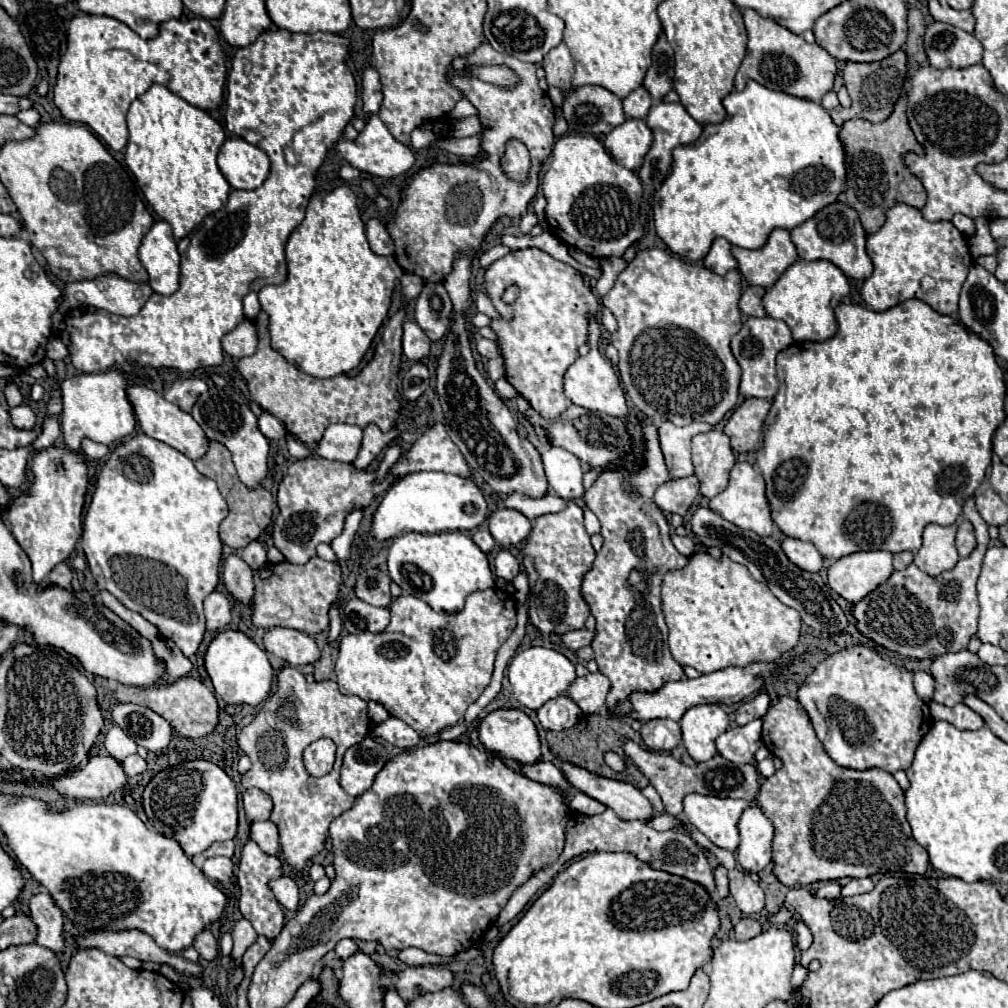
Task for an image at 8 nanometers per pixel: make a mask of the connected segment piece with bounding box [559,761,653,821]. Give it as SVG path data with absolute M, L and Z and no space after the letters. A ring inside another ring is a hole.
M559 761L559 769L575 791L581 791L581 793L597 799L599 803L613 809L619 817L639 819L639 821L651 819L651 815L653 815L651 803L631 783L595 775L569 761Z

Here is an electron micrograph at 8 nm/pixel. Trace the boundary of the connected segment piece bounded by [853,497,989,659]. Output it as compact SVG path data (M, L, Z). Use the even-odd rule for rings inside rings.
M973 497L965 501L963 513L975 527L975 551L967 559L959 559L953 569L943 571L937 577L923 573L915 563L903 571L893 571L887 583L879 585L871 595L853 607L853 617L857 621L855 627L863 637L873 639L877 645L911 659L933 659L941 653L967 649L969 639L977 633L979 601L975 585L981 571L983 553L989 543L989 533L987 523L975 509Z

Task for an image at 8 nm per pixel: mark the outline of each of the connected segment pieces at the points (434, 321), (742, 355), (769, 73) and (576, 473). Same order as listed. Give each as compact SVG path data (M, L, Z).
M425 283L415 305L415 321L431 341L441 341L449 327L451 299L443 283Z
M749 317L745 319L741 331L731 339L731 351L741 365L743 377L741 377L741 393L743 397L759 397L773 401L777 389L779 389L779 379L777 379L777 367L775 367L775 357L779 351L787 349L793 343L789 327L773 317Z
M745 9L743 19L749 41L747 41L747 55L735 75L737 91L743 91L747 79L753 79L767 89L783 91L793 97L817 103L827 91L833 89L833 81L837 75L837 61L821 45L807 43L801 35L795 35L777 21L761 17L755 9Z
M551 447L541 455L543 467L545 467L545 475L549 481L549 487L563 499L571 501L577 497L583 497L583 469L581 469L581 461L561 449L561 447Z

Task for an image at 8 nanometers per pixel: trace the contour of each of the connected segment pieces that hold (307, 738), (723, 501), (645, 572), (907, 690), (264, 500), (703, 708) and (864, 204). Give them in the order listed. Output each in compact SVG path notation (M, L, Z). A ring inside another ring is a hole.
M285 665L277 673L277 691L265 699L253 723L243 727L237 735L239 747L253 763L253 767L241 777L241 785L251 785L271 795L271 821L279 827L281 851L295 871L301 871L309 859L325 847L329 823L353 807L355 799L339 785L339 767L343 753L357 745L367 735L367 729L369 717L363 699L341 695L335 681L307 683L303 673ZM321 737L335 741L339 763L335 763L331 773L317 779L305 771L301 755L309 743Z
M735 463L733 465L727 489L709 501L709 509L741 529L755 531L761 537L773 535L775 523L771 519L771 505L765 495L765 481L763 481L763 475L759 471L755 471L753 465L749 465L749 463Z
M641 419L643 429L643 443L645 449L641 453L641 463L629 465L629 467L617 467L603 471L597 481L591 485L591 489L585 491L585 503L587 507L597 515L601 523L601 535L603 535L603 547L597 553L591 569L585 573L581 583L581 593L587 605L591 607L591 615L595 617L595 639L591 643L595 651L595 661L599 665L599 671L609 677L611 691L607 695L607 707L613 707L617 701L627 697L635 689L643 691L655 691L659 685L667 681L679 681L685 677L683 667L673 659L669 645L667 645L667 625L661 613L661 597L659 587L665 571L681 569L687 565L687 557L681 555L669 535L669 521L667 515L653 503L655 489L663 483L667 483L671 477L667 473L663 453L657 439L657 427L653 425L653 419Z
M865 645L843 649L839 653L829 655L825 661L821 661L817 669L799 687L797 701L809 713L815 733L819 741L823 743L825 751L829 753L829 757L837 765L849 767L849 769L879 767L887 773L895 773L899 769L907 771L909 765L913 763L915 749L921 743L921 737L923 733L927 733L931 723L929 705L917 697L913 689L911 673L893 665L891 661L881 659L877 651Z
M217 441L209 443L209 453L203 459L197 459L195 465L197 465L201 475L213 479L219 485L219 491L225 497L227 505L229 505L229 515L223 519L221 531L219 531L221 541L225 545L229 545L231 549L243 549L251 541L259 539L261 533L265 531L265 527L271 523L271 515L273 515L273 497L271 497L271 493L265 491L263 487L253 489L253 491L247 489L237 477L237 469L235 469L235 465L231 461L229 449L219 445Z
M713 703L695 705L695 709L687 709L681 719L683 745L695 761L707 761L717 755L715 737L729 727L727 713Z
M907 91L901 93L893 113L885 121L869 123L863 119L849 119L841 125L839 139L845 149L847 189L839 195L839 199L849 203L859 213L867 233L875 233L883 225L885 211L891 205L907 203L917 209L923 209L927 199L921 181L909 171L909 167L903 161L905 153L913 153L913 151L917 155L925 153L909 127L905 107L907 107Z

